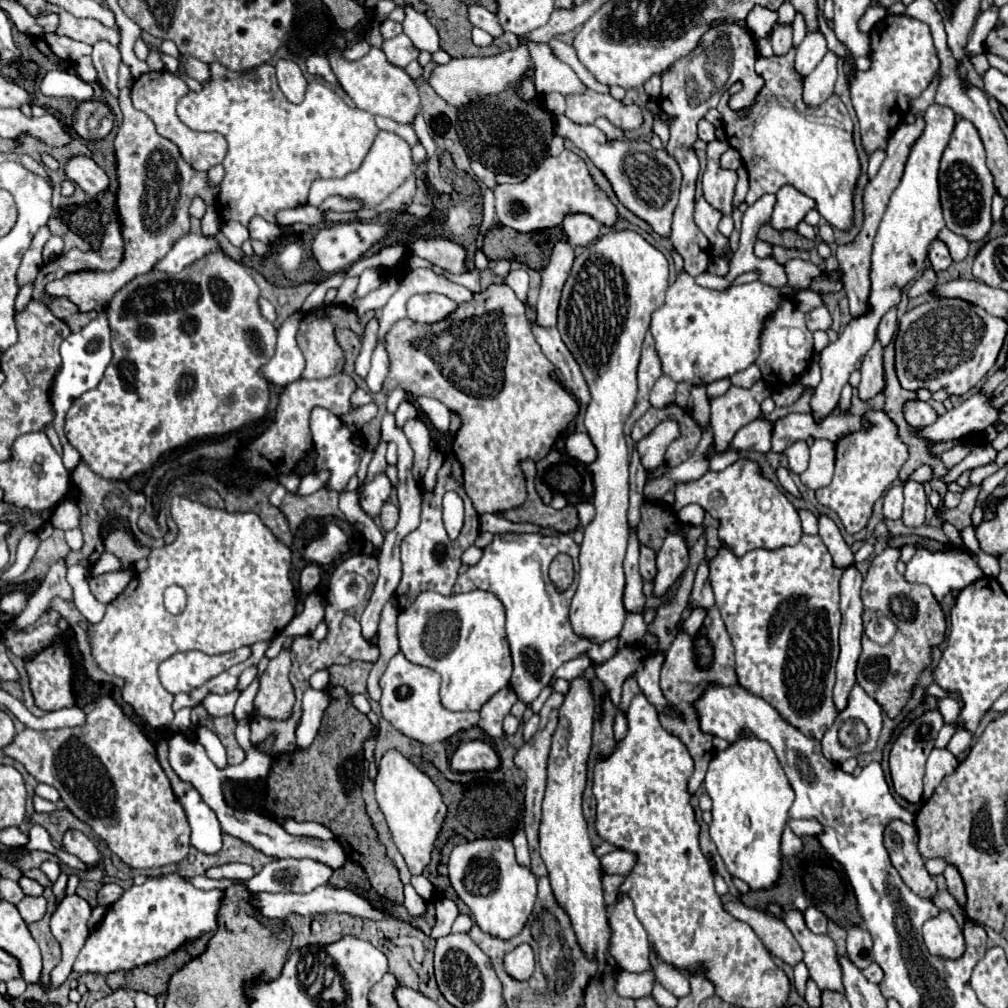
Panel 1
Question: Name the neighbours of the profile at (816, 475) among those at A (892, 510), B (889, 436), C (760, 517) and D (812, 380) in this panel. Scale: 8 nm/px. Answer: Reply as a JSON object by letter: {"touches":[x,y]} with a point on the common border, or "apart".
{"A":"apart","B":{"touches":[834,469]},"C":"apart","D":"apart"}

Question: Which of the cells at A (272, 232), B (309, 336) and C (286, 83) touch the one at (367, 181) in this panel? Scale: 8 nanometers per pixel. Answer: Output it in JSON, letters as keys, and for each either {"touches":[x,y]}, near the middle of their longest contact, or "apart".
{"A":"apart","B":"apart","C":"apart"}

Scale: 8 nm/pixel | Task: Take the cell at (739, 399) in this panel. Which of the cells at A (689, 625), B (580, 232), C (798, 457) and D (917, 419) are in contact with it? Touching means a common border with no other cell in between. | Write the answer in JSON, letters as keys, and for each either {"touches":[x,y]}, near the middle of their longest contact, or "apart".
{"A":"apart","B":"apart","C":"apart","D":"apart"}

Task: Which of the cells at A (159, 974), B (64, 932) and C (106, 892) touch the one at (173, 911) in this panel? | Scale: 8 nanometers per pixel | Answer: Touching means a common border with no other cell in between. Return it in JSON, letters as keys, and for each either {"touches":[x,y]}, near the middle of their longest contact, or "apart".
{"A":{"touches":[156,960]},"B":{"touches":[80,950]},"C":{"touches":[117,899]}}

